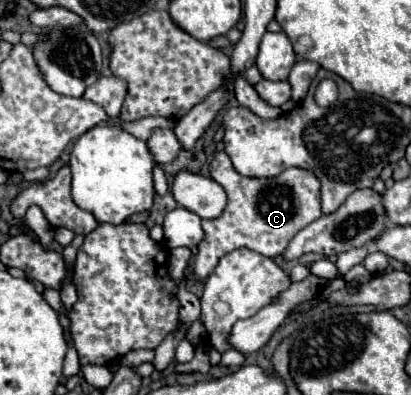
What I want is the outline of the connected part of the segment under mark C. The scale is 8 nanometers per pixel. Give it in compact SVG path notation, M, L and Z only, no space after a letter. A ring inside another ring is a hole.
M218 151L210 161L210 175L228 193L228 205L220 217L202 221L206 237L202 239L198 253L190 259L188 265L196 279L206 279L226 253L240 247L252 249L264 257L278 257L300 229L322 215L320 181L308 169L288 167L278 177L252 179L240 175L234 169L230 157L224 151Z

